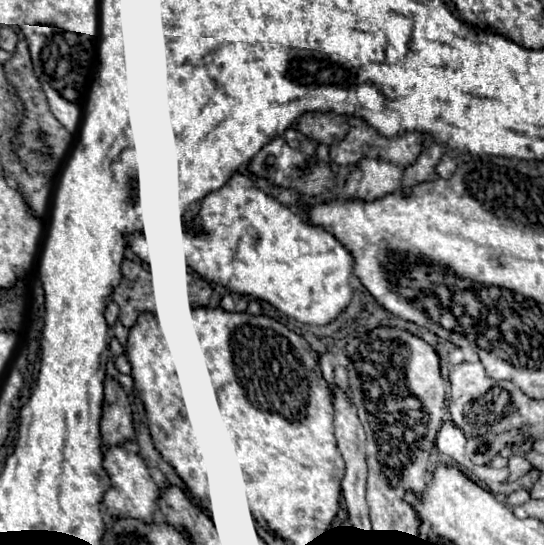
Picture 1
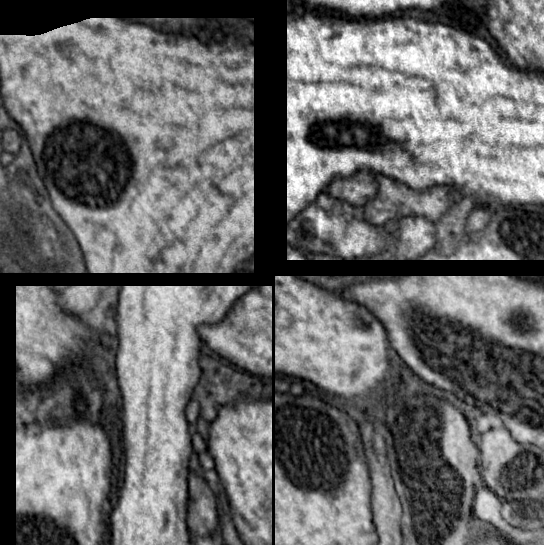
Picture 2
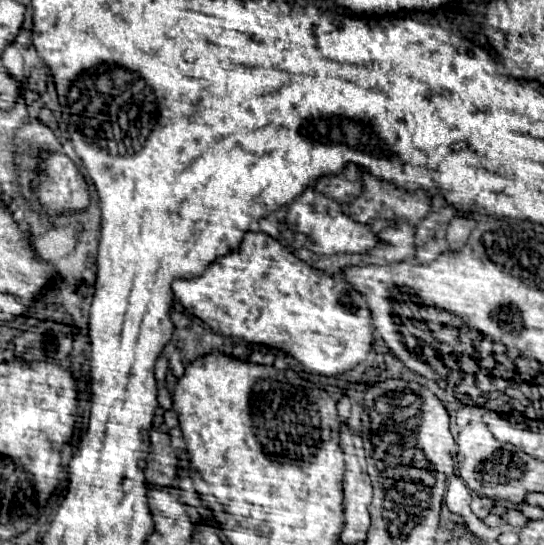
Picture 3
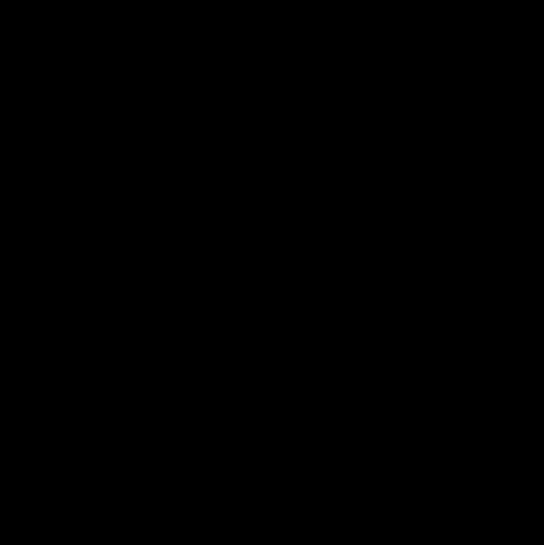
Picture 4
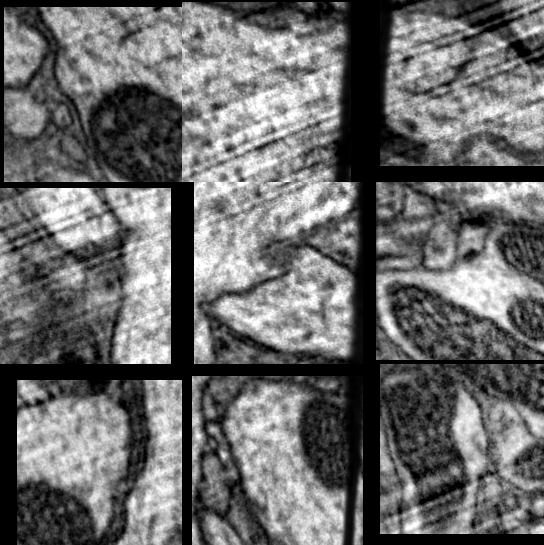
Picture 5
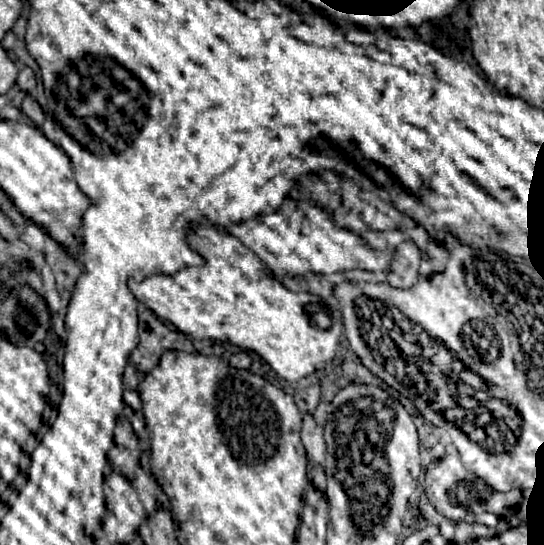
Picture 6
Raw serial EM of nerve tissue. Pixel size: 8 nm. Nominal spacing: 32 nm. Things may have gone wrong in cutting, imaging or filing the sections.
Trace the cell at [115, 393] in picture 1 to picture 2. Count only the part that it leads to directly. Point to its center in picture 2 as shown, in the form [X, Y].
[201, 509]

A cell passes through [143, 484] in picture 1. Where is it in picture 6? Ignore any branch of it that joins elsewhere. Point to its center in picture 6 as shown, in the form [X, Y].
[123, 513]

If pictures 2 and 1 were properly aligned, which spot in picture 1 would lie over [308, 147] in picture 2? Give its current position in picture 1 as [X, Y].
[284, 83]

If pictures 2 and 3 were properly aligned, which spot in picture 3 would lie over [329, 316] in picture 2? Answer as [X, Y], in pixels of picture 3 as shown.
[318, 295]

